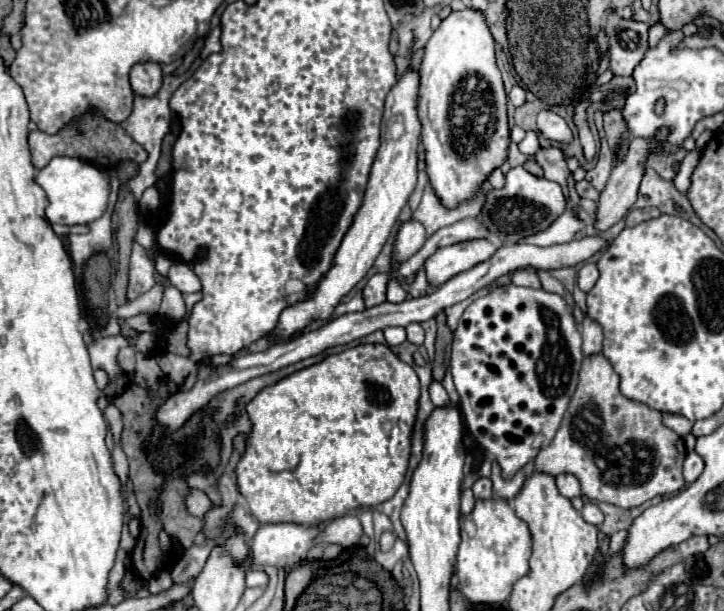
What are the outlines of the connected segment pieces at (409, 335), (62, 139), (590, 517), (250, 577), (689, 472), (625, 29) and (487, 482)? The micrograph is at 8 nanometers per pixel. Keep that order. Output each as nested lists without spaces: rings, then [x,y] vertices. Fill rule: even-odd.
[[[411,323],[406,330],[406,340],[415,345],[422,345],[425,339],[425,332],[419,323]]]
[[[95,108],[85,112],[83,118],[77,118],[77,122],[69,122],[57,134],[45,134],[41,130],[33,130],[29,134],[29,148],[31,148],[31,156],[33,156],[33,166],[37,170],[45,168],[45,164],[49,164],[49,160],[53,156],[81,156],[81,158],[89,158],[89,160],[99,158],[99,164],[111,164],[111,168],[115,168],[121,160],[133,160],[137,164],[147,160],[147,152],[123,130],[123,126],[107,120]],[[83,152],[93,152],[93,154],[87,156]]]
[[[585,502],[583,510],[581,510],[581,516],[583,516],[585,522],[589,522],[589,524],[593,524],[593,526],[601,526],[601,524],[603,524],[603,512],[601,512],[599,506],[593,504],[593,502]]]
[[[247,570],[245,572],[245,584],[249,586],[249,588],[253,588],[253,586],[267,586],[267,574],[263,572],[263,570]]]
[[[689,452],[685,458],[685,464],[683,464],[683,476],[685,476],[687,484],[695,482],[699,478],[699,474],[703,472],[703,468],[705,468],[703,458],[697,452]]]
[[[607,16],[607,36],[611,48],[611,70],[617,76],[631,76],[635,66],[643,60],[649,50],[647,34],[649,24],[635,20],[621,20],[617,16]]]
[[[479,478],[475,484],[473,484],[473,492],[475,492],[475,498],[477,500],[487,500],[493,496],[493,482],[491,478]]]

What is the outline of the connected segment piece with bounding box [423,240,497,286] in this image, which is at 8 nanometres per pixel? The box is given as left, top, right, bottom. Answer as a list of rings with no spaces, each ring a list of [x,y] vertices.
[[[489,240],[459,242],[439,248],[433,256],[425,260],[423,270],[427,272],[427,280],[431,286],[441,286],[459,272],[465,272],[475,264],[489,260],[495,250],[495,244],[491,244]]]

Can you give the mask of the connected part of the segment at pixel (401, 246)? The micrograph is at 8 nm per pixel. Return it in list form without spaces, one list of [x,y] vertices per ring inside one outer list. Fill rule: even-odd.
[[[405,222],[399,228],[397,240],[395,240],[395,250],[393,250],[393,258],[405,262],[409,260],[423,244],[425,244],[427,236],[425,236],[425,226],[421,222]]]

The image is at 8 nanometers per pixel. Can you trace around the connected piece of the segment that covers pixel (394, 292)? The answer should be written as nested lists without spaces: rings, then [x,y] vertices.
[[[389,276],[389,284],[387,284],[386,300],[389,302],[403,302],[407,296],[407,292],[401,288],[401,284],[397,282],[397,278]]]

